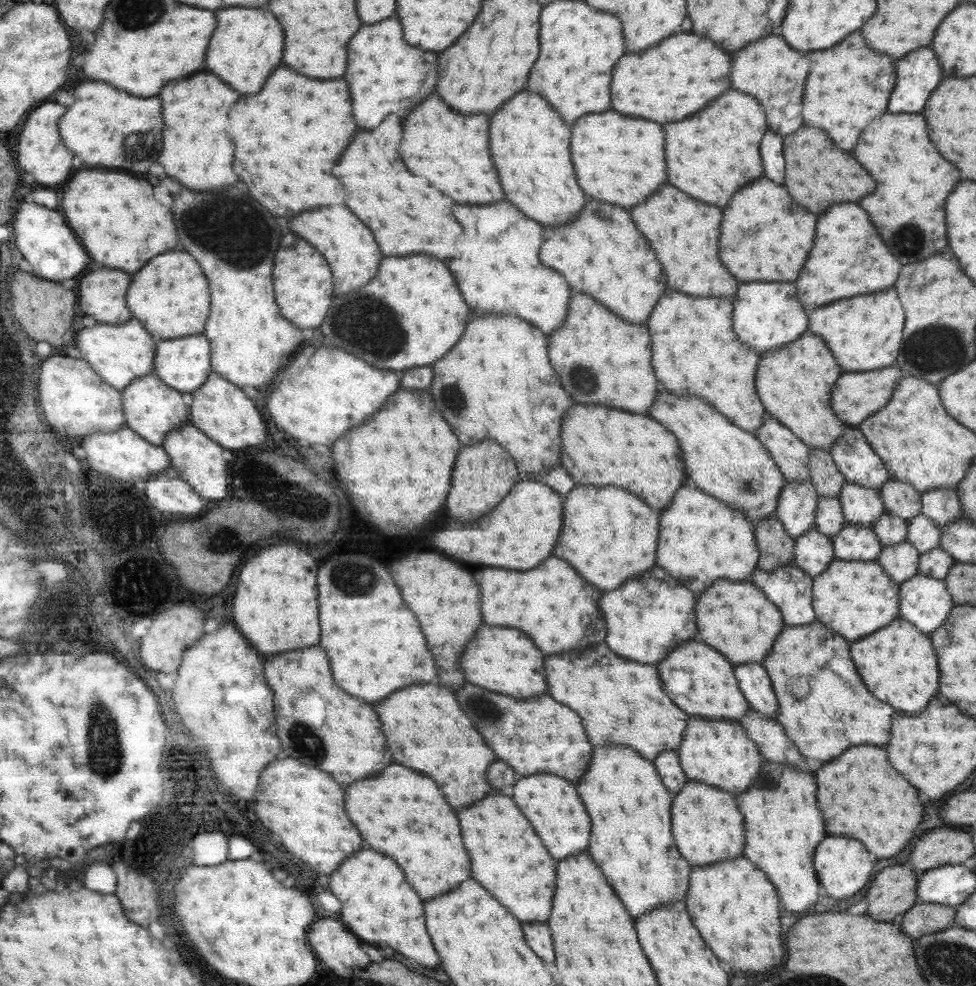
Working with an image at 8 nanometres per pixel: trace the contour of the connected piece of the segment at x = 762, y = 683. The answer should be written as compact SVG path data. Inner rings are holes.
M742 663L736 666L736 676L751 708L776 719L778 702L766 670L758 663Z

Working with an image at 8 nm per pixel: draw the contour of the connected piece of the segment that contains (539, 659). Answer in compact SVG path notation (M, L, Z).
M482 624L474 640L470 640L470 646L466 646L460 666L470 684L486 686L486 690L498 690L500 694L510 694L514 698L532 698L546 692L544 656L524 632L514 628Z

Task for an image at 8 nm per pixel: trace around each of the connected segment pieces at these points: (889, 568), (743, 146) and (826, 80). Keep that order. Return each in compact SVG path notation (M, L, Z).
M906 540L900 544L884 546L877 563L880 563L899 585L918 573L920 556L921 552L917 547Z
M728 90L684 122L666 124L668 182L678 190L686 190L686 194L694 194L694 198L702 198L702 202L714 202L714 206L724 208L734 192L764 174L758 146L766 130L764 108L758 100L744 92Z
M850 34L842 46L808 54L814 66L810 66L810 82L806 82L806 126L826 130L842 150L852 150L868 122L886 112L888 96L896 86L894 60L872 52L860 34Z

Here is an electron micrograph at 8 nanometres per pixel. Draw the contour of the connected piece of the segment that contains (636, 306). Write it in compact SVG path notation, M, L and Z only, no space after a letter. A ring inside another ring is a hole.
M586 198L586 206L580 212L582 214L566 226L546 226L542 262L564 275L572 292L580 290L590 295L631 323L646 324L666 288L666 278L654 250L636 230L624 208Z

